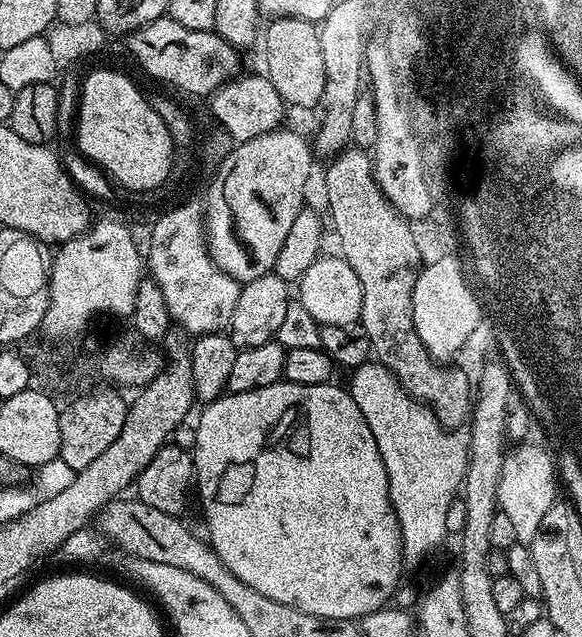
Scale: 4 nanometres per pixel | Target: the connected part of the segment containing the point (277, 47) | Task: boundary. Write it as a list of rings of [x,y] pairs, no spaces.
[[[273,18],[263,28],[264,63],[268,80],[278,89],[285,104],[312,107],[321,102],[326,89],[326,68],[323,61],[322,41],[315,22],[298,18]]]

